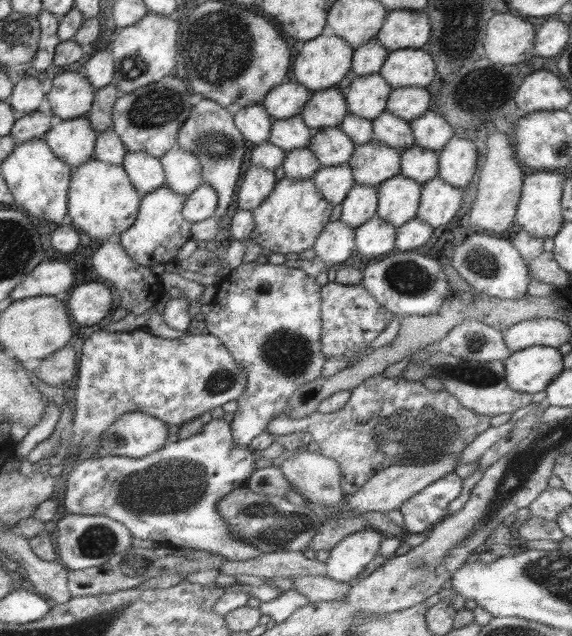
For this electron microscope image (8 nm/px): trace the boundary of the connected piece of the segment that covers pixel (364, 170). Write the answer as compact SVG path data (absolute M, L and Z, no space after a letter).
M376 138L354 147L348 163L353 169L357 184L377 187L384 180L401 173L402 153L396 148L391 148Z

